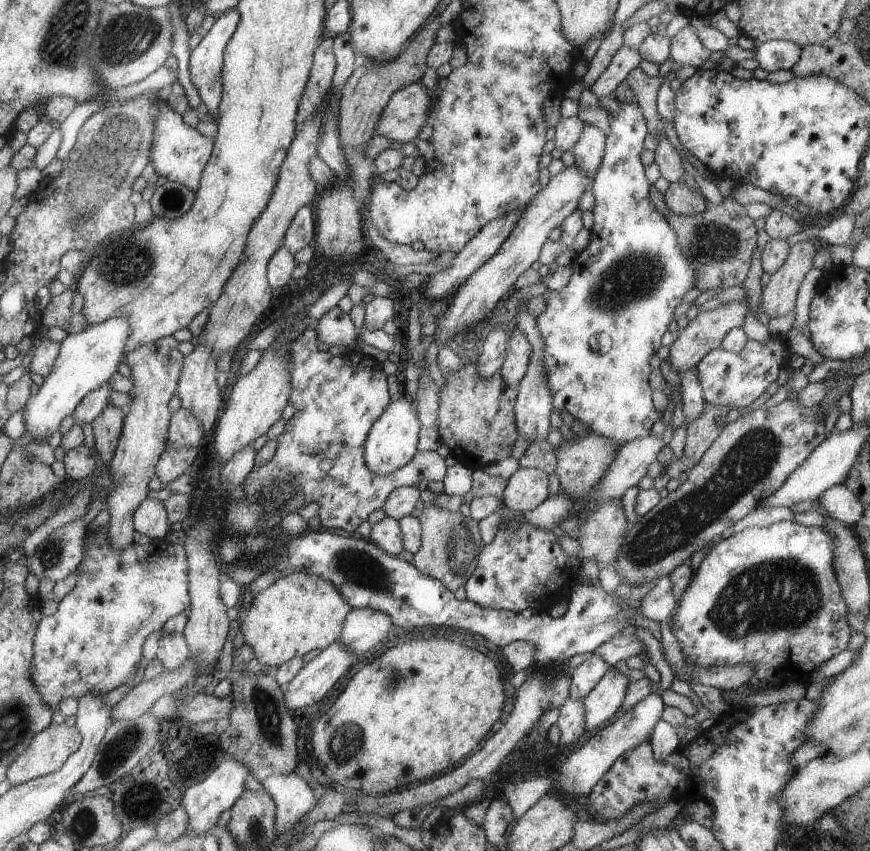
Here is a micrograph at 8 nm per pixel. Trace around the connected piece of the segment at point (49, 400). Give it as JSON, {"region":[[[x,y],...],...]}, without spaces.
{"region":[[[108,318],[106,322],[86,326],[80,333],[69,334],[61,342],[58,358],[55,360],[52,372],[43,378],[44,382],[37,393],[32,394],[24,405],[24,432],[28,432],[34,438],[34,441],[46,440],[48,442],[48,436],[52,436],[52,432],[58,430],[62,418],[66,418],[68,414],[73,416],[74,410],[77,409],[84,398],[88,397],[93,390],[98,390],[100,386],[108,383],[108,380],[117,372],[118,365],[125,360],[126,342],[129,342],[130,332],[132,332],[132,328],[124,318]]]}

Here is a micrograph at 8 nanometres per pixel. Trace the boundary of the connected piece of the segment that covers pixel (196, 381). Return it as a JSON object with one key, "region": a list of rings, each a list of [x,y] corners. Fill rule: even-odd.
{"region":[[[323,114],[314,116],[297,129],[297,137],[290,145],[288,156],[281,166],[281,173],[278,174],[273,197],[270,198],[265,212],[250,229],[245,257],[241,260],[241,264],[234,269],[233,276],[226,281],[225,292],[210,307],[208,324],[206,324],[204,332],[197,336],[200,344],[196,348],[194,347],[192,353],[186,355],[177,390],[178,397],[181,407],[189,410],[190,414],[197,415],[200,419],[201,425],[204,427],[202,430],[204,436],[212,430],[212,426],[218,418],[218,412],[220,412],[220,404],[222,404],[220,388],[216,384],[216,372],[218,372],[216,362],[226,350],[236,348],[246,338],[246,334],[250,334],[256,320],[270,306],[272,290],[270,290],[269,280],[266,280],[266,266],[269,266],[273,254],[282,247],[284,235],[292,219],[296,216],[296,212],[316,198],[316,181],[310,175],[310,160],[317,156],[322,120],[324,120]]]}

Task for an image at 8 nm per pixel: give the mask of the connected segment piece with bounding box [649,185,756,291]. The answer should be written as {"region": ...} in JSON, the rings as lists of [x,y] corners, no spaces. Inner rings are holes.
{"region":[[[654,185],[649,187],[649,199],[676,232],[682,254],[698,265],[695,288],[706,291],[710,288],[738,286],[744,282],[756,248],[756,226],[744,205],[729,197],[724,198],[719,205],[709,205],[704,213],[694,216],[676,216],[666,208],[664,194]]]}

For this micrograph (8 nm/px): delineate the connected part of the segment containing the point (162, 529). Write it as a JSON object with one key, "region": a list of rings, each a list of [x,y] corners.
{"region":[[[146,497],[146,500],[138,506],[133,514],[133,526],[138,534],[145,535],[149,541],[154,538],[162,540],[170,530],[168,520],[166,520],[164,502]]]}

